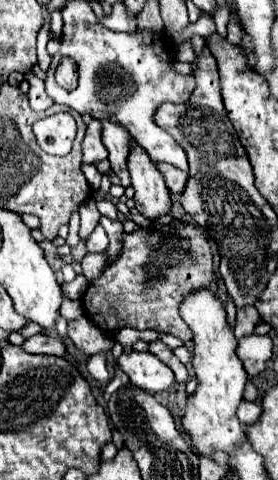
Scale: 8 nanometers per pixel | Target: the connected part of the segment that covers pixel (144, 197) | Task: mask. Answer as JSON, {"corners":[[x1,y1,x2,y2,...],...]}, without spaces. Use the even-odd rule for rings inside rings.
{"corners":[[133,144,133,152,129,156,129,174,135,188,135,208,149,220,169,214,171,198,165,188,165,180,155,170,147,152,137,148,137,144]]}

